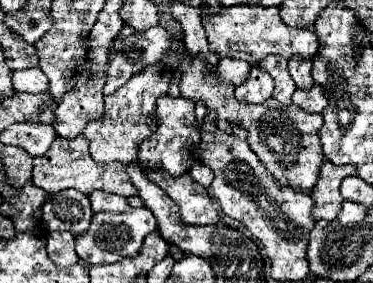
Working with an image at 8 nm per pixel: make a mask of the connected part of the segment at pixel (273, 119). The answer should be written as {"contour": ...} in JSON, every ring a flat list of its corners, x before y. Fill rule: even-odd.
{"contour":[[177,48,177,52,181,52,181,96,193,102,203,102,209,110,215,110,215,124,221,130,227,130,231,124,247,128,251,150,265,164,267,172,279,182,279,186,291,186,291,190,303,190,309,194,319,178,319,166,325,162,317,136,319,128,323,126,323,116,307,114,297,106,281,104,275,98,269,98,263,104,237,102,233,96,233,86,217,82,215,72,205,66,203,58,193,60,183,48]]}

